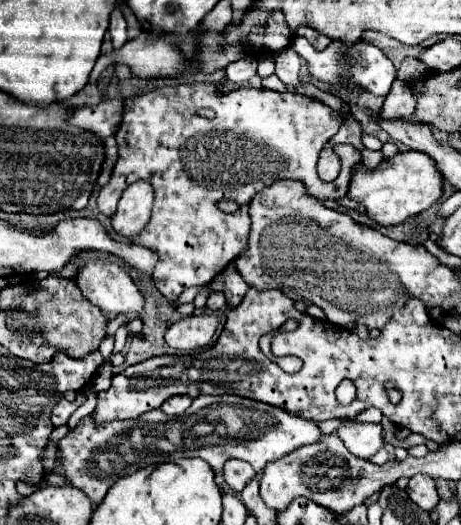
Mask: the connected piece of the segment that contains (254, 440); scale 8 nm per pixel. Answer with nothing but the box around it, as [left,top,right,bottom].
[53,395,321,507]

